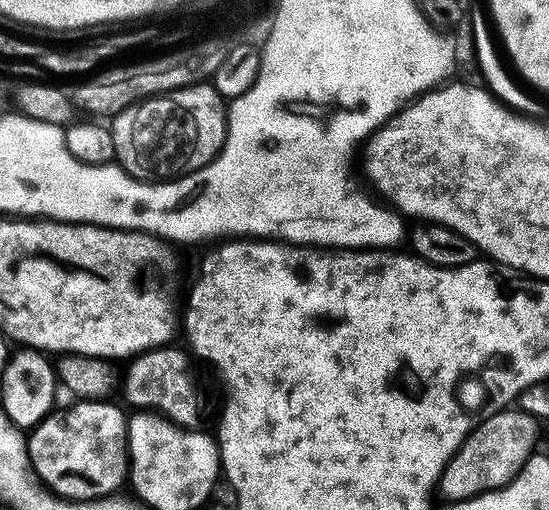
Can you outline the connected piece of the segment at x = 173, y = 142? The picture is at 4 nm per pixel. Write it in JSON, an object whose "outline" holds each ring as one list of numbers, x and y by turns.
{"outline":[[194,83,129,105,112,118,115,161,140,181,186,177,216,159,227,132,227,101,212,84]]}

